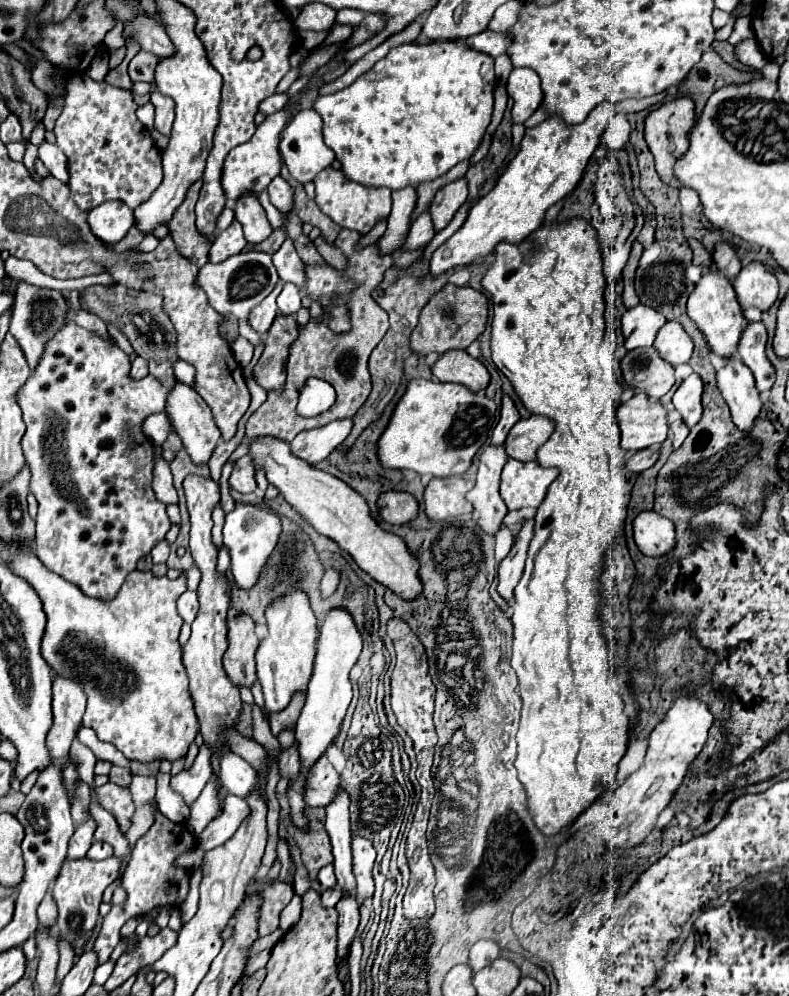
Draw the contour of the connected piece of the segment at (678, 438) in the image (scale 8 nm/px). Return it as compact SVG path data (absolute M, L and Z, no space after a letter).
M681 419L671 423L671 437L673 437L673 447L675 449L679 449L683 445L683 441L687 439L687 435L689 435L689 427Z

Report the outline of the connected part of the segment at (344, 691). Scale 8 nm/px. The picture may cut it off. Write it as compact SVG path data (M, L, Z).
M333 609L327 613L321 637L317 641L317 659L315 659L315 671L309 683L305 707L301 711L301 717L295 725L295 743L299 751L301 771L297 779L287 787L287 799L289 799L289 817L293 825L301 831L309 831L309 819L305 817L305 785L311 771L311 765L327 751L327 747L335 741L339 735L341 721L345 717L345 711L351 703L351 683L349 683L349 671L355 665L357 657L361 653L361 635L357 633L357 627L353 623L353 617L343 609Z

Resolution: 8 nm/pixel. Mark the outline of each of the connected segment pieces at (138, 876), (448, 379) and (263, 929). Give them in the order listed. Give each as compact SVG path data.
M157 811L157 821L153 823L153 827L135 843L133 847L133 857L131 863L121 879L121 887L127 893L127 899L123 905L119 907L111 907L111 911L103 917L103 925L101 931L93 943L93 951L97 953L99 965L109 961L109 955L113 953L115 945L119 943L119 929L123 927L123 923L131 917L141 917L147 911L151 911L153 907L179 907L189 891L189 871L181 869L181 867L173 867L173 861L177 855L191 851L197 845L197 839L193 837L191 831L185 831L185 823L173 823L167 817L163 817Z
M447 351L439 357L439 361L431 367L433 377L445 383L457 383L467 387L473 393L485 391L491 375L487 367L473 359L467 351Z
M275 881L273 885L265 885L263 891L263 907L261 907L261 919L259 919L259 935L269 935L279 927L279 915L291 901L295 891L281 883Z

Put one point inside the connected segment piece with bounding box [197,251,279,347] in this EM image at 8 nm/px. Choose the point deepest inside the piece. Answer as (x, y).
(235, 286)

